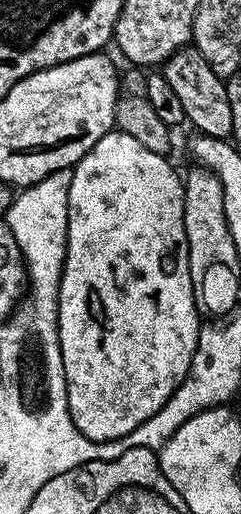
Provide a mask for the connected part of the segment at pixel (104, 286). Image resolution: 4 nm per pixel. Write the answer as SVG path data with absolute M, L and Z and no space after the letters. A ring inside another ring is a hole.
M109 135L101 139L100 144L95 145L91 153L74 167L74 175L70 179L70 195L68 196L68 246L66 247L66 259L62 271L62 283L60 284L60 302L58 303L58 335L60 336L60 350L62 351L62 367L66 375L66 387L68 388L68 410L72 421L80 431L91 441L116 441L120 437L130 435L134 427L142 427L150 415L164 406L164 402L170 399L174 391L178 391L181 380L188 373L188 362L192 360L196 350L196 342L200 338L198 324L196 325L196 313L198 314L198 302L195 293L190 288L188 280L188 244L186 243L186 227L182 224L182 181L181 178L172 177L172 165L166 159L165 154L151 153L146 147L142 147L137 141L123 135Z

